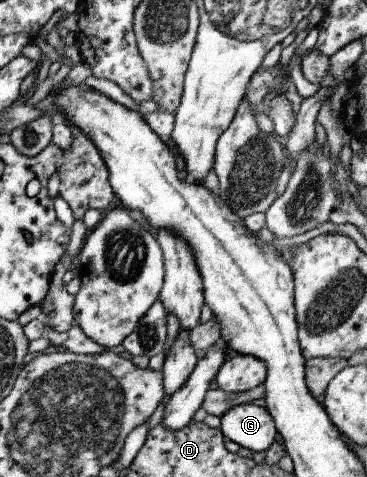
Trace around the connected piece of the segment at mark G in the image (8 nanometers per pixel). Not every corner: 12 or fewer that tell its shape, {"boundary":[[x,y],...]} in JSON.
{"boundary":[[263,403],[220,416],[225,440],[260,458],[278,430]]}

